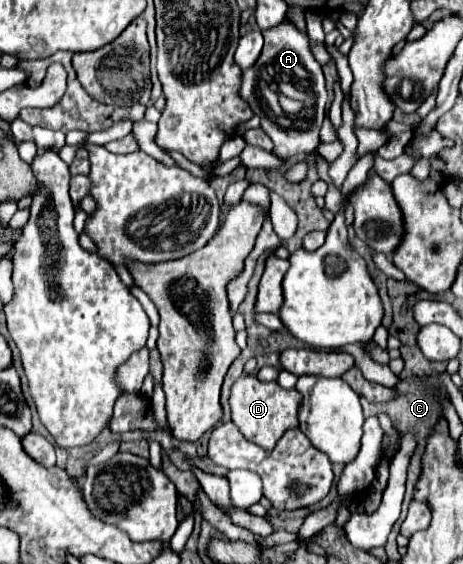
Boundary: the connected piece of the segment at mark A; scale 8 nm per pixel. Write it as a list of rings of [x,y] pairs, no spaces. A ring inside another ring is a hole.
[[[289,20],[279,24],[277,28],[265,30],[263,36],[265,36],[265,46],[261,50],[261,56],[249,70],[243,70],[239,94],[251,106],[253,114],[261,118],[261,128],[267,132],[267,136],[275,144],[275,148],[273,148],[275,156],[287,160],[295,154],[315,154],[317,144],[319,144],[319,130],[321,130],[321,122],[323,122],[323,114],[325,114],[325,104],[327,104],[323,70],[309,50],[307,36],[301,34]],[[261,78],[271,80],[277,86],[277,92],[283,92],[287,86],[291,86],[289,88],[289,96],[291,96],[291,92],[297,90],[299,92],[297,96],[303,102],[303,108],[297,114],[283,114],[283,116],[273,114],[271,108],[267,108],[261,100],[261,92],[257,86]]]

